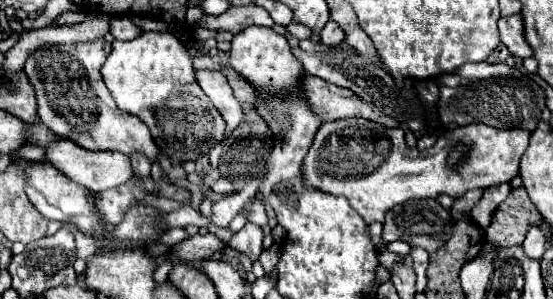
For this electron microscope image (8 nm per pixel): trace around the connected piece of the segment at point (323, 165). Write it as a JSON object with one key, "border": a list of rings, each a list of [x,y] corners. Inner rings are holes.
{"border":[[[343,118],[343,120],[325,122],[319,128],[319,132],[313,140],[313,146],[309,148],[309,154],[305,156],[305,162],[303,162],[303,180],[307,186],[319,188],[319,190],[335,194],[335,196],[345,196],[349,200],[349,204],[357,210],[357,214],[367,224],[383,222],[387,210],[391,210],[395,204],[401,204],[411,198],[435,198],[437,194],[447,194],[451,198],[459,198],[467,190],[489,188],[489,186],[497,186],[501,182],[509,182],[511,178],[517,176],[519,160],[521,160],[521,154],[525,152],[525,148],[529,146],[529,138],[531,138],[531,132],[521,130],[521,128],[499,130],[499,128],[485,126],[485,124],[469,124],[469,126],[457,126],[457,128],[441,132],[437,142],[421,154],[417,148],[409,148],[409,152],[407,152],[407,144],[405,144],[405,136],[403,136],[401,128],[385,128],[367,118]],[[453,142],[469,144],[469,154],[461,162],[461,166],[447,168],[445,160],[453,148]]]}

